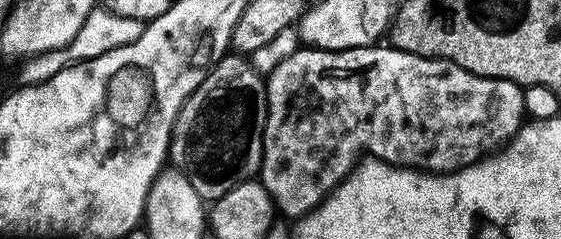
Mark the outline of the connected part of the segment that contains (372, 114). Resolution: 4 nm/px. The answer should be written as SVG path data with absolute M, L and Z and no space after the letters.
M373 44L371 46L355 46L349 50L321 50L319 48L298 48L278 68L267 75L268 115L264 125L264 151L258 181L272 197L275 209L280 210L291 220L299 220L310 210L315 210L349 174L361 155L381 158L397 166L421 168L429 172L451 172L463 166L473 166L481 158L491 155L497 148L503 147L525 125L524 91L516 83L501 78L483 78L474 72L466 72L458 64L445 58L427 58L410 52L396 50L390 44Z

